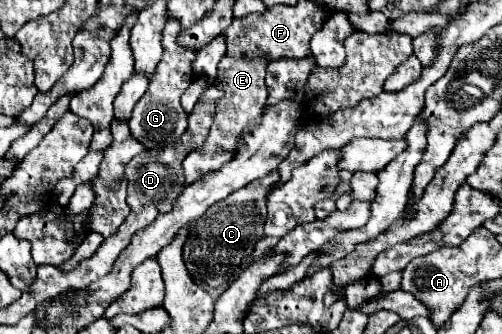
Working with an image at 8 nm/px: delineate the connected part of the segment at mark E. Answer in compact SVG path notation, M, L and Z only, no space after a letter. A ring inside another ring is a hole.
M224 56L218 64L218 76L214 86L218 90L224 92L224 96L220 100L216 100L216 114L214 114L214 122L210 128L210 134L204 142L204 146L192 150L192 154L188 154L182 162L184 166L184 176L186 176L186 184L194 182L200 174L206 174L208 170L218 170L224 162L232 160L234 152L236 152L236 140L240 138L244 128L254 128L260 122L260 114L262 108L266 104L266 84L264 84L264 74L266 74L266 58L228 58Z

